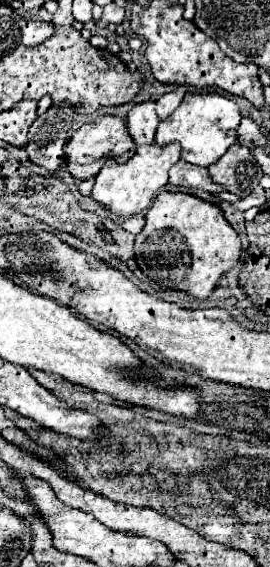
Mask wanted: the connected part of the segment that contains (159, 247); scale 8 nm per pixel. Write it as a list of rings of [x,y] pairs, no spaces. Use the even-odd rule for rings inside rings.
[[[162,191],[146,213],[146,225],[134,241],[136,265],[162,289],[184,291],[194,299],[208,299],[218,279],[242,255],[242,243],[214,203],[186,193]]]

